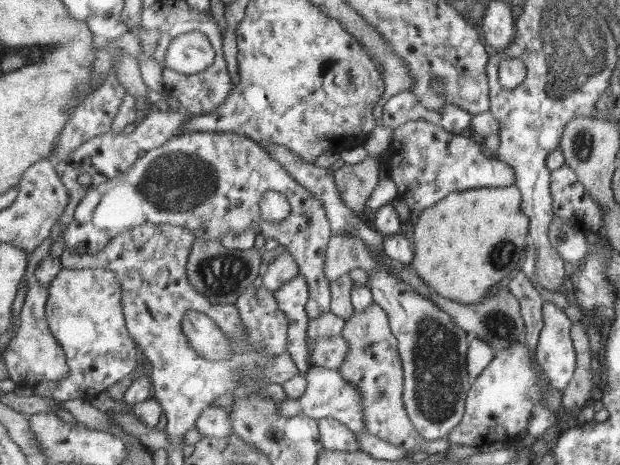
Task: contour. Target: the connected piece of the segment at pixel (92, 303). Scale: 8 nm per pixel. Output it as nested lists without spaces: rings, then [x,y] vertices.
[[[107,268],[99,269],[63,269],[52,280],[49,287],[49,301],[47,302],[47,319],[59,344],[65,348],[70,371],[68,377],[60,381],[43,381],[33,388],[38,396],[51,397],[60,402],[70,399],[84,399],[82,389],[88,393],[86,397],[98,396],[101,391],[110,389],[124,377],[128,377],[138,365],[138,345],[127,328],[127,317],[124,313],[123,283],[116,277],[116,273]]]

